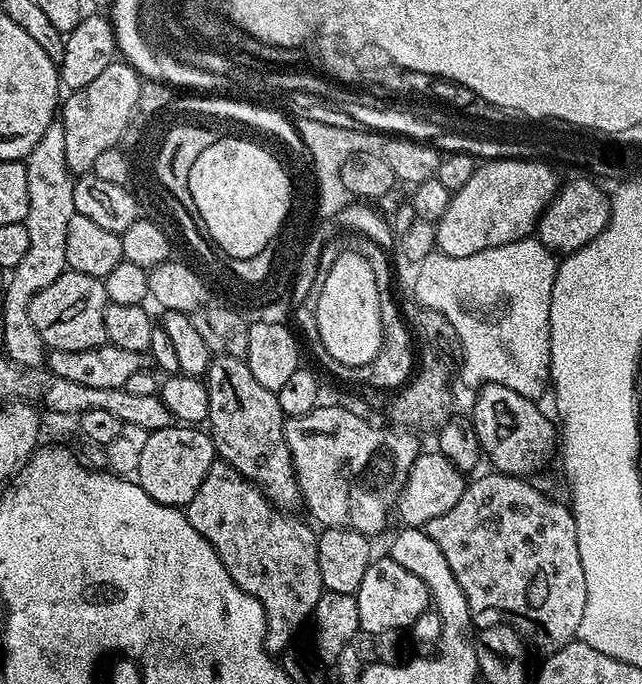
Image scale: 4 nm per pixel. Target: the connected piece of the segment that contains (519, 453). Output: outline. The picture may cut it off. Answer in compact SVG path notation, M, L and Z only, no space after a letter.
M497 383L481 385L477 391L478 399L475 400L470 419L475 436L479 440L481 451L492 462L491 467L504 475L531 477L530 474L540 471L548 462L552 452L555 453L558 444L558 430L555 421L552 421L540 410L537 401L523 398L517 391L509 387L499 386Z

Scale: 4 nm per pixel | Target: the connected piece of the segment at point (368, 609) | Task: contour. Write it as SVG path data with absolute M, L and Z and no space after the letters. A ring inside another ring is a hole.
M391 558L373 559L372 564L366 570L362 577L362 586L354 593L358 602L358 622L360 623L360 632L372 632L379 634L386 630L411 629L414 618L418 614L429 611L430 597L428 587L418 574L410 574L410 570L398 566Z

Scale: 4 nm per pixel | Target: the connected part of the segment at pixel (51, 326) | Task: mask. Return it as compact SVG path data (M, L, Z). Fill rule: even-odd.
M66 270L30 302L30 322L49 349L90 350L108 343L104 311L109 304L104 281L99 276Z

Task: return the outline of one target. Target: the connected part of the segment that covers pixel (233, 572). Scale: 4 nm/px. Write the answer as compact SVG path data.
M217 462L210 466L210 470L206 470L206 478L202 478L202 486L198 486L198 494L194 494L194 498L186 505L186 515L188 517L188 521L190 522L190 526L194 526L194 530L198 530L198 534L202 534L202 538L206 538L206 542L210 542L214 546L214 550L218 554L218 558L222 562L222 566L226 566L226 570L230 574L230 578L234 578L234 582L238 587L242 590L246 590L246 594L250 594L254 598L258 598L258 602L262 606L262 610L264 611L264 617L266 618L266 630L268 631L266 635L264 635L264 646L268 649L269 653L279 654L284 651L285 648L289 647L293 643L292 640L296 635L300 632L300 627L307 625L309 621L312 619L312 611L318 606L318 598L322 593L324 593L324 583L322 582L322 570L318 570L318 546L316 545L316 541L318 539L318 532L315 527L311 523L303 524L302 521L299 520L299 515L289 514L286 512L281 512L280 509L274 507L274 505L268 501L268 499L263 496L260 491L255 488L255 486L246 479L242 474L238 474L238 470L234 470L229 464L223 462Z

